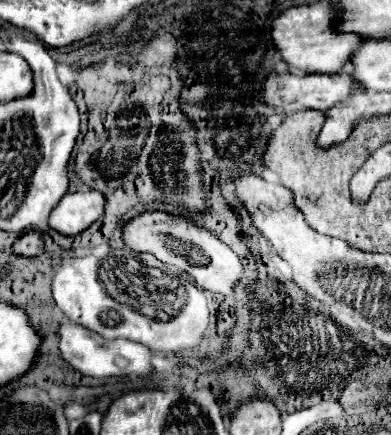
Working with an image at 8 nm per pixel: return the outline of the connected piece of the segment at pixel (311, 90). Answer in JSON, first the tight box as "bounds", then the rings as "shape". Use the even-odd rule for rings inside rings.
{"bounds":[264,73,356,111],"shape":[[[282,73],[282,75],[270,75],[264,89],[264,101],[272,107],[284,107],[288,103],[302,103],[304,107],[326,111],[332,107],[332,103],[340,103],[340,99],[348,99],[348,93],[354,89],[356,81],[350,73],[336,73],[336,75],[324,75],[324,73]]]}

